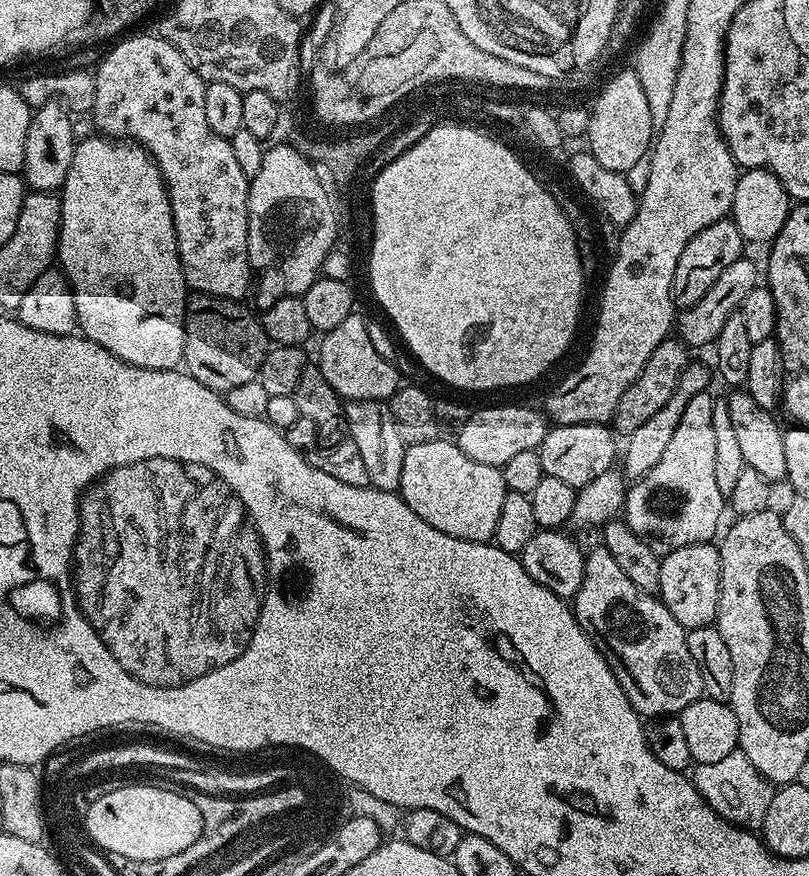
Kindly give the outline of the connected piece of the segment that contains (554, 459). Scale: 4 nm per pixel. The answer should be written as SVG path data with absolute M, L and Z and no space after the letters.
M556 424L548 431L546 438L539 446L539 454L542 458L542 468L544 474L550 478L559 478L566 482L566 486L574 489L582 489L588 483L594 482L600 475L613 471L614 465L618 460L618 444L616 448L617 433L608 424Z

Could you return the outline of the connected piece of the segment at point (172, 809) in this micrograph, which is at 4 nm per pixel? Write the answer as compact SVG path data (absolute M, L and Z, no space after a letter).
M124 784L121 788L100 792L98 800L91 802L82 828L92 844L104 854L122 854L130 860L132 852L173 852L179 857L176 848L187 853L188 849L184 844L192 848L200 838L198 830L202 828L202 815L197 806L179 791L171 792L170 789L159 788L156 784Z

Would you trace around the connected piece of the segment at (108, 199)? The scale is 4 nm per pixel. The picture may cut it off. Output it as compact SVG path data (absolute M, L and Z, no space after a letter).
M103 134L88 136L77 143L74 150L74 162L70 162L70 174L66 174L66 182L59 193L62 206L62 222L60 223L60 247L58 249L58 264L68 279L68 284L74 294L76 306L76 322L79 331L90 342L98 342L110 354L122 358L130 366L142 366L146 370L166 370L176 368L184 358L184 343L186 342L186 330L184 329L184 316L188 312L190 289L184 277L184 267L180 261L178 252L178 238L174 232L174 214L170 206L168 188L164 185L164 179L159 166L153 160L150 153L139 144L123 138L113 138Z

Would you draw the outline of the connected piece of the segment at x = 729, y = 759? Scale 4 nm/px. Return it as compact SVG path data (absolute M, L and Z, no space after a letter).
M739 750L726 754L722 762L710 762L709 764L696 764L691 769L690 779L698 794L724 820L749 830L761 827L766 818L766 810L770 810L770 802L774 785L767 780L746 758L746 754Z

